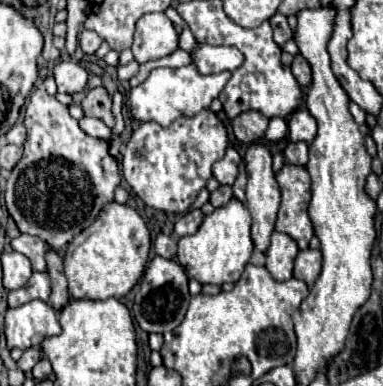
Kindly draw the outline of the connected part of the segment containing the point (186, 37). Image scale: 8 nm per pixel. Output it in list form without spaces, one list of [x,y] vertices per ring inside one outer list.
[[[183,26],[183,32],[179,34],[179,48],[183,48],[189,54],[193,54],[193,50],[199,48],[199,42],[195,40],[195,36],[191,34],[191,30],[187,26]]]

